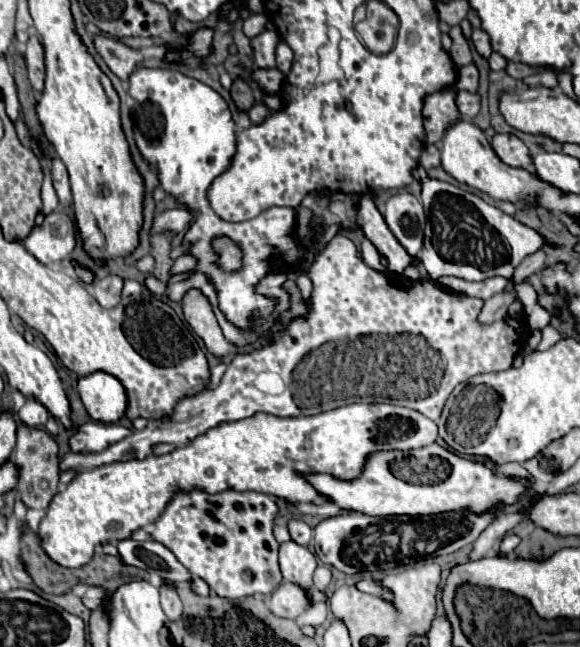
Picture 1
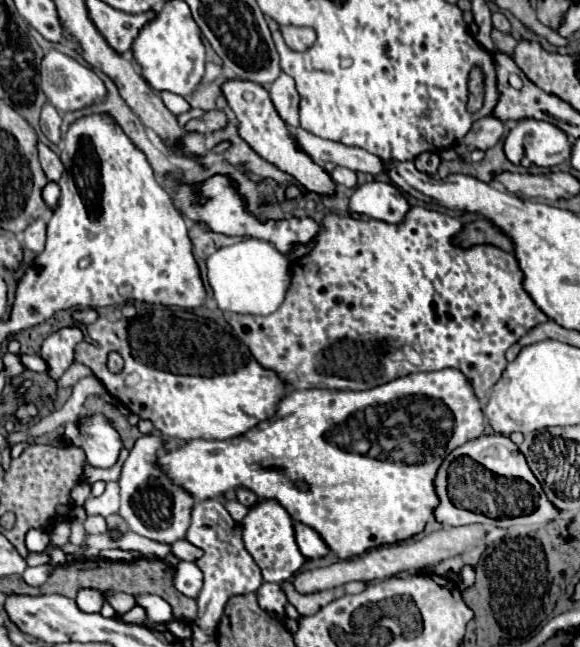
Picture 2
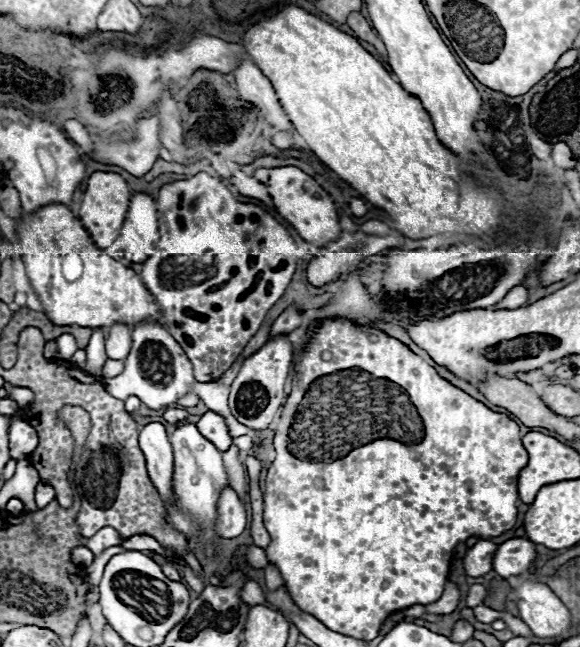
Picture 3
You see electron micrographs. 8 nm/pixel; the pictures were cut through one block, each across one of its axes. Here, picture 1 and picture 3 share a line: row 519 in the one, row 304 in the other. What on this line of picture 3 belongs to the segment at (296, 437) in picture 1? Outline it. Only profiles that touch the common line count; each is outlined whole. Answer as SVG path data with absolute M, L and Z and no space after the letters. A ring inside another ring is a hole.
M48 204L38 208L34 214L24 214L18 220L18 246L22 248L22 260L26 274L38 292L48 318L58 326L82 326L82 328L110 328L116 322L126 326L138 326L142 322L158 320L162 326L164 318L146 290L138 274L106 256L94 246L80 220L62 204ZM68 252L78 252L84 264L84 272L78 280L68 282L62 276L62 260Z

